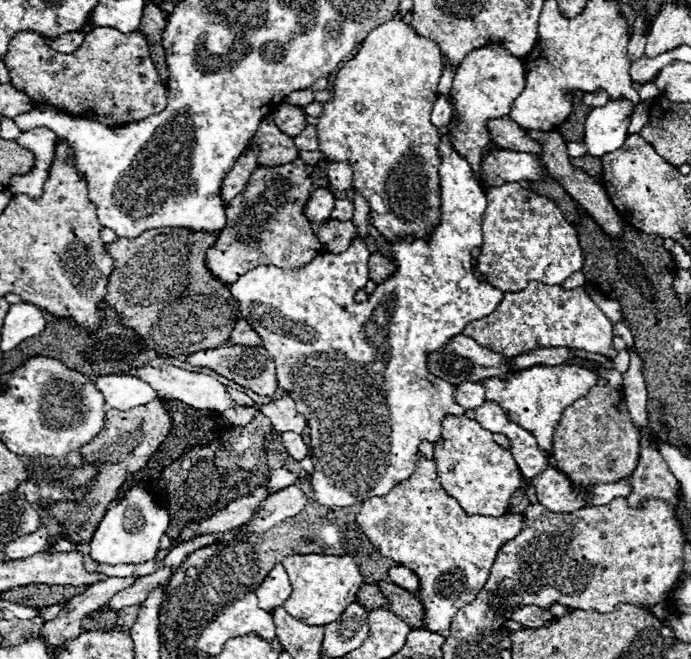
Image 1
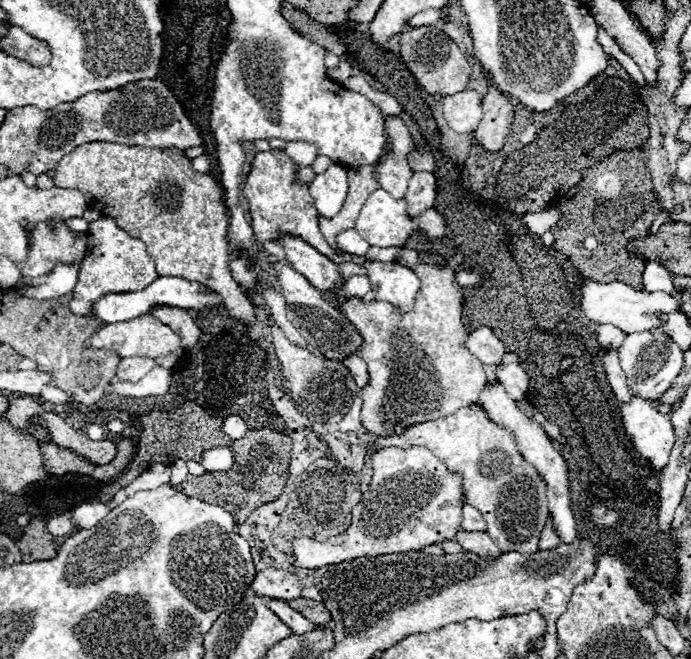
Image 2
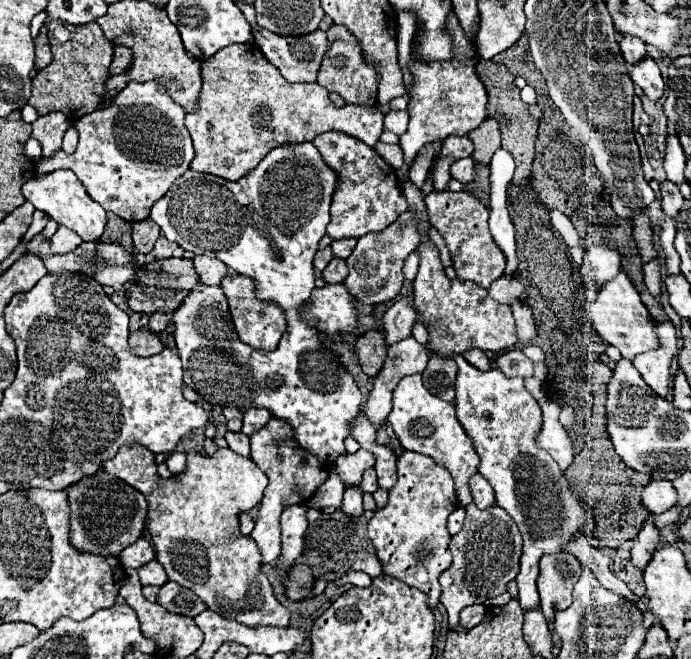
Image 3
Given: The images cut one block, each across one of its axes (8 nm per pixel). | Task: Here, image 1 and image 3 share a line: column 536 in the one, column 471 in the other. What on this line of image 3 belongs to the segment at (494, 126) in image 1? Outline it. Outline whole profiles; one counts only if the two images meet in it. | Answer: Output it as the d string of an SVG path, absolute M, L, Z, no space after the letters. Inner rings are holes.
M450 136L442 142L442 150L440 150L440 158L466 158L474 152L474 144L470 144L470 140L466 136Z

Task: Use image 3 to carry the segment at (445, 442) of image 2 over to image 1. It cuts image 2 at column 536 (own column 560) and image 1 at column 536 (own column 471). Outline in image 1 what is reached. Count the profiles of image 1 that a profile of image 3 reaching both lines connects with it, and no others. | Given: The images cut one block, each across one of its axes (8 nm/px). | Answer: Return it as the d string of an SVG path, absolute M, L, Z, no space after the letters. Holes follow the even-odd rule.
M532 366L526 370L520 370L518 374L510 376L508 380L488 380L484 384L486 388L486 400L498 402L504 410L508 410L508 416L532 432L544 450L552 450L552 434L554 428L562 416L562 410L570 406L574 400L588 394L592 386L598 384L598 376L592 370L580 368L580 366Z

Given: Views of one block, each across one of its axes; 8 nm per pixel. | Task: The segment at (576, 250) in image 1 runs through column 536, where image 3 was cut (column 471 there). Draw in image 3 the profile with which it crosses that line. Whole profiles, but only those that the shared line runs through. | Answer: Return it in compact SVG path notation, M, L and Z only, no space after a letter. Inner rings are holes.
M432 192L426 196L426 206L432 226L442 234L450 250L458 280L490 288L490 284L504 274L506 260L488 230L488 208L470 192Z

